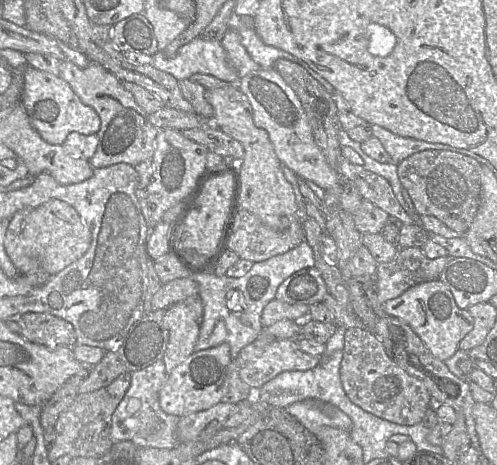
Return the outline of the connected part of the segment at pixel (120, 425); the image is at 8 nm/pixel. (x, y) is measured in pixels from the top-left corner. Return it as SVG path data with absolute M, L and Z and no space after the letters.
M163 360L131 374L130 386L112 414L110 438L113 443L131 441L137 447L172 449L179 442L177 424L180 417L165 413L159 404L159 393L168 374Z

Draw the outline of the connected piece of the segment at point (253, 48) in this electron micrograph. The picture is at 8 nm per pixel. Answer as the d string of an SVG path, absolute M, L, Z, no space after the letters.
M241 19L237 32L239 33L241 43L245 47L249 56L254 62L259 64L262 69L273 68L273 64L276 60L284 58L303 67L311 77L325 88L329 95L334 93L334 87L322 76L313 71L305 61L284 50L264 44L261 38L257 35L254 27L248 28L245 25L241 25Z

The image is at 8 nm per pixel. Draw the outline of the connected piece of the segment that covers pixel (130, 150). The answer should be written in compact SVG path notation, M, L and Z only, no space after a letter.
M60 62L58 76L67 82L80 101L91 107L100 118L100 128L96 133L97 148L88 160L93 169L117 163L134 167L143 161L152 160L159 129L151 125L148 115L137 105L132 94L115 75L97 63L79 68L71 62Z

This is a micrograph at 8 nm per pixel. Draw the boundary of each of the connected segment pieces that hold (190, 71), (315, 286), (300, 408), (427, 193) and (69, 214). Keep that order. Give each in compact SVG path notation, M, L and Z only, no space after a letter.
M200 36L182 46L173 58L165 57L163 51L157 52L152 57L152 65L172 75L175 79L189 79L196 73L211 75L230 84L237 84L239 76L237 71L229 64L227 54L221 42L202 39Z
M305 268L286 278L278 287L275 299L287 304L311 305L323 302L327 286L315 268Z
M318 399L295 402L286 407L286 411L314 435L322 427L350 432L353 426L350 418L338 407Z
M427 149L401 161L397 165L397 174L419 216L432 215L450 229L465 233L480 204L481 166L478 161L466 155Z
M53 199L44 204L16 212L8 221L4 249L19 275L45 271L54 275L81 258L88 250L92 235L75 209Z

